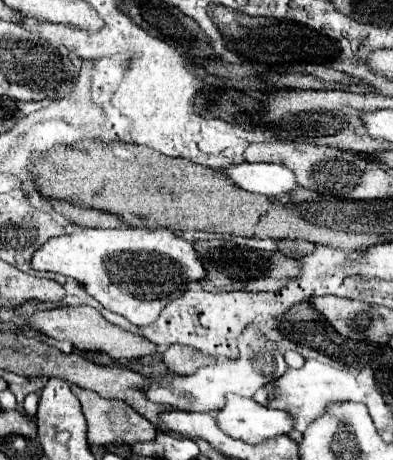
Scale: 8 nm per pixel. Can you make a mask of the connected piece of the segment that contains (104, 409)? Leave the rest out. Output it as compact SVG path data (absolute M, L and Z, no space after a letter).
M70 386L76 398L82 404L82 412L88 420L88 444L134 444L134 442L148 442L154 440L156 428L144 416L140 416L132 406L122 400L106 400L92 390Z

